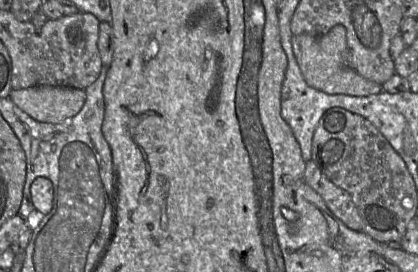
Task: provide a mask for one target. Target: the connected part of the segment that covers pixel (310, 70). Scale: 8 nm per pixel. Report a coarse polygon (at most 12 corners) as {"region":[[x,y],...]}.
{"region":[[346,29],[293,35],[306,84],[369,96],[382,85],[345,64]]}

